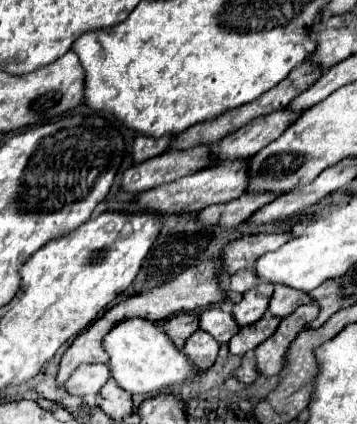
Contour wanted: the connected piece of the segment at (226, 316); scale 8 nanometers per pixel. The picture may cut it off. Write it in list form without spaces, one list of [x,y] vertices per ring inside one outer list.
[[[212,306],[200,314],[200,330],[212,334],[216,342],[230,342],[230,338],[240,328],[228,310],[222,310],[220,306]]]

